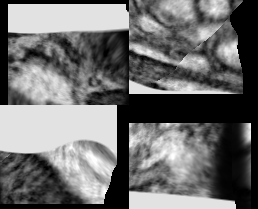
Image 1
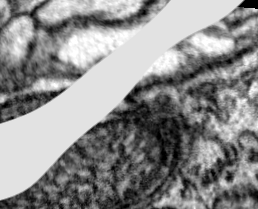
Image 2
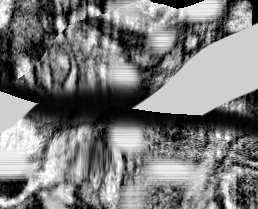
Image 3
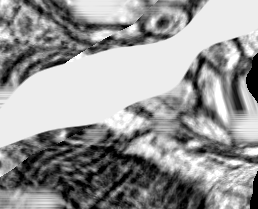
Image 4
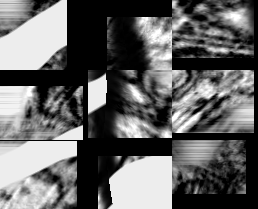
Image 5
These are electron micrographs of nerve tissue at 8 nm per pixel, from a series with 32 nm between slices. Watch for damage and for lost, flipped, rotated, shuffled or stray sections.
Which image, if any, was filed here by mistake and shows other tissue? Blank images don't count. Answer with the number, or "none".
3

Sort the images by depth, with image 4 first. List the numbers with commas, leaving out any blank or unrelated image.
4, 5, 1, 2

